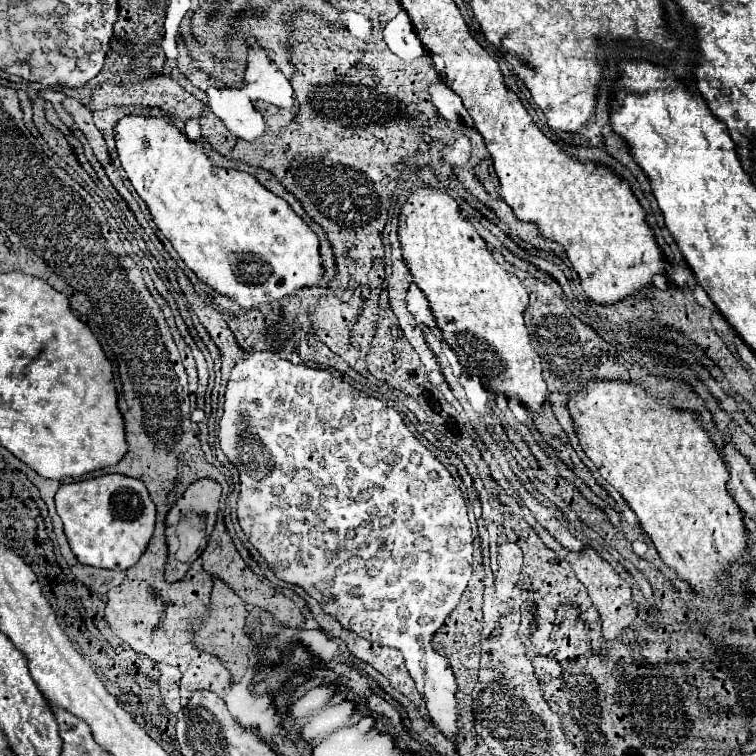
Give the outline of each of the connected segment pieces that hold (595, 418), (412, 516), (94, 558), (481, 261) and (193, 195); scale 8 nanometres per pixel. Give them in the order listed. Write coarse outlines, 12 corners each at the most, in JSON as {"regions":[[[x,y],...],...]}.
{"regions":[[[642,385],[568,399],[582,451],[700,597],[748,563],[700,415]],[[260,349],[220,449],[280,581],[402,651],[472,575],[450,471],[376,397]],[[126,475],[64,483],[56,511],[74,555],[126,571],[156,507]],[[412,187],[404,263],[468,375],[542,411],[528,293],[444,191]],[[126,115],[128,181],[246,309],[320,281],[318,235],[172,121]]]}

